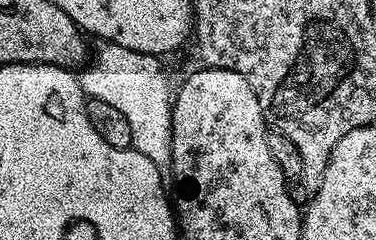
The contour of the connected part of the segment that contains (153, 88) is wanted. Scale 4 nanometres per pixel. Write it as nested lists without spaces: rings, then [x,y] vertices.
[[[108,42],[100,47],[88,67],[80,73],[81,89],[88,99],[115,106],[115,110],[131,122],[132,147],[151,158],[161,173],[168,173],[173,167],[173,106],[169,80],[161,69],[162,61],[156,56],[144,56],[142,52]]]

